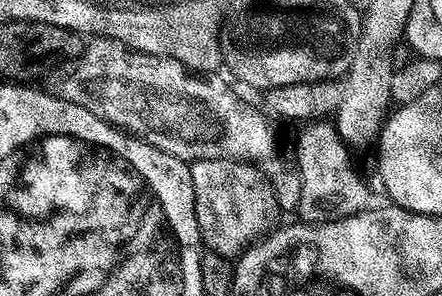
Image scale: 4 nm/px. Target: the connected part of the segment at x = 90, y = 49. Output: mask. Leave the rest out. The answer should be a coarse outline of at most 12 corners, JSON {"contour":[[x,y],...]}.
{"contour":[[90,37],[59,96],[184,162],[265,164],[223,79]]}

